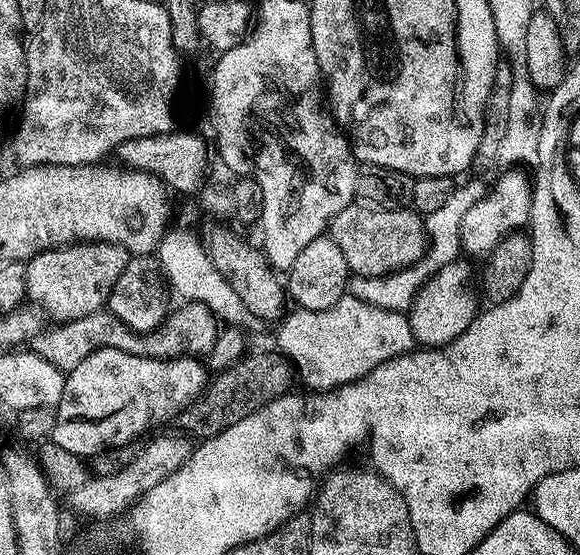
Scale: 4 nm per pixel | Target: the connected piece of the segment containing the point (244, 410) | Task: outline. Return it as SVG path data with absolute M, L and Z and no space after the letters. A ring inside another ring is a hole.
M279 353L275 355L244 354L243 358L234 363L226 371L220 371L207 384L207 390L195 400L191 406L180 411L177 416L180 432L186 433L192 440L211 439L217 433L229 429L229 425L237 425L241 417L249 417L257 409L273 401L278 395L288 394L293 373Z

